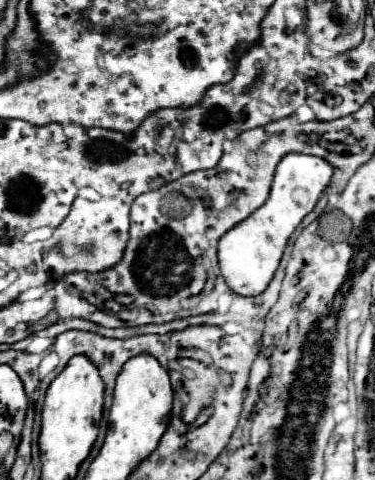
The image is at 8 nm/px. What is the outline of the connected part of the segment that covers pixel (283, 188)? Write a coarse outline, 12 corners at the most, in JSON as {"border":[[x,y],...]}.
{"border":[[287,153],[267,201],[219,239],[235,293],[267,289],[333,167]]}

